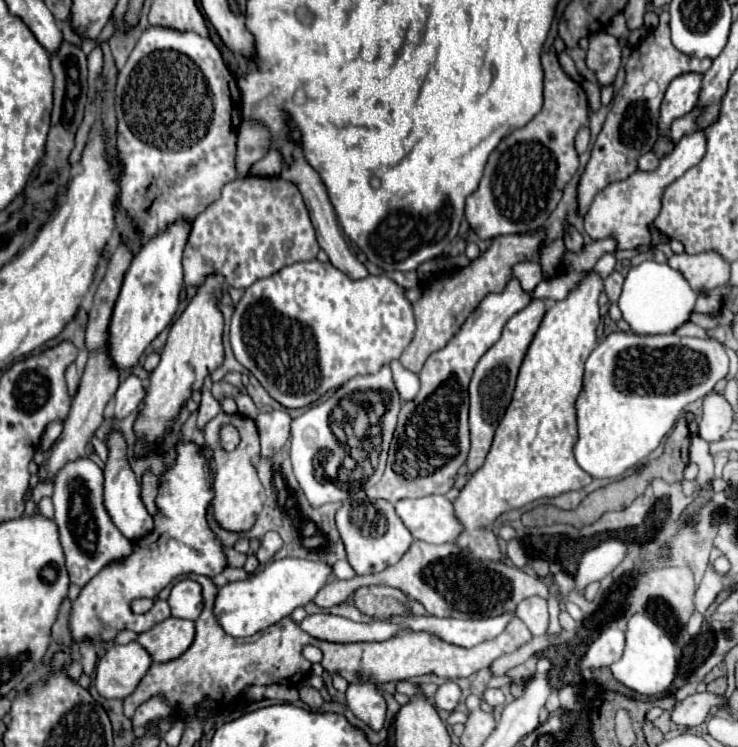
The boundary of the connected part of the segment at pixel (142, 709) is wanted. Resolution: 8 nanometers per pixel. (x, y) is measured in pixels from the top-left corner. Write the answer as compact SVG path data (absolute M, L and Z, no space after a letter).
M152 697L138 707L138 711L134 713L132 725L134 725L134 729L146 727L146 723L150 723L150 719L158 719L158 717L166 717L166 715L170 715L170 707L164 703L164 699Z

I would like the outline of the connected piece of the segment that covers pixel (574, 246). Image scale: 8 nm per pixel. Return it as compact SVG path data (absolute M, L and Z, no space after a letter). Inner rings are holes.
M568 229L564 233L564 243L566 243L566 249L572 253L580 253L584 249L584 239L576 229Z

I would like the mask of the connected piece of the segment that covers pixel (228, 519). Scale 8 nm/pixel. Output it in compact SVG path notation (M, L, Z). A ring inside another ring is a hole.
M218 413L204 431L206 437L206 447L212 451L212 471L214 471L214 499L212 499L212 511L216 523L232 533L244 533L254 527L256 521L256 511L262 509L266 493L264 487L256 475L256 469L252 467L252 457L260 453L260 443L258 443L258 431L252 419L240 417L240 415L226 415ZM224 425L232 425L240 433L240 445L234 451L222 451L220 445L220 429Z

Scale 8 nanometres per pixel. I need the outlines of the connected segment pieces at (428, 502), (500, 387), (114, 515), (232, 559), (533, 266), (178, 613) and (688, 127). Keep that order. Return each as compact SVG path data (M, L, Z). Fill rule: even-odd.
M444 495L400 499L394 507L398 517L418 541L450 543L462 531L462 525L454 517L452 503Z
M532 299L532 303L528 307L524 307L520 313L516 313L504 325L502 337L482 355L482 359L478 361L478 365L474 369L474 377L470 381L470 437L472 437L472 449L470 449L470 455L468 455L468 461L466 461L466 467L468 467L470 475L474 475L482 467L482 463L484 463L488 451L490 451L494 431L496 431L498 421L502 419L502 415L504 415L504 411L510 403L518 369L520 369L522 359L526 355L526 349L528 349L538 325L540 325L542 317L544 317L544 311L546 311L544 301Z
M112 433L106 441L108 445L108 463L104 467L104 507L112 519L112 523L118 527L118 531L130 539L136 541L142 535L150 533L150 527L154 527L152 515L146 511L142 499L140 499L140 487L136 483L134 473L128 467L128 455L126 455L126 443L118 433Z
M226 547L226 549L224 549L224 555L226 555L226 563L228 563L228 567L242 567L244 561L246 561L246 555L238 553L238 551L232 549L232 547Z
M526 261L526 263L522 263L522 265L516 265L514 267L514 275L516 275L516 279L526 287L524 291L526 293L532 293L532 289L536 289L536 285L542 281L542 277L540 277L540 265L536 263L536 261Z
M184 579L174 585L168 598L171 616L196 621L203 609L202 588L200 584Z
M690 111L688 115L676 119L676 121L672 123L672 127L670 127L670 139L672 139L672 141L678 141L682 135L690 133L690 131L694 129L694 119L696 119L696 111Z

